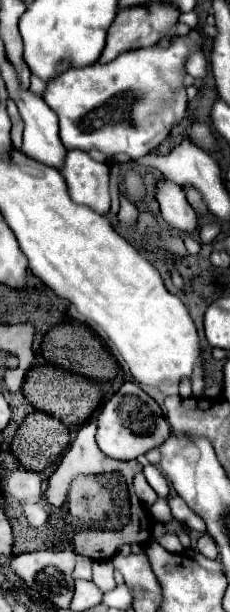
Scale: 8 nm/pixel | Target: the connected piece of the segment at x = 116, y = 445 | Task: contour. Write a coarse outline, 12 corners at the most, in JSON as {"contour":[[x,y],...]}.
{"contour":[[123,383],[97,421],[107,457],[137,459],[171,435],[161,407]]}

